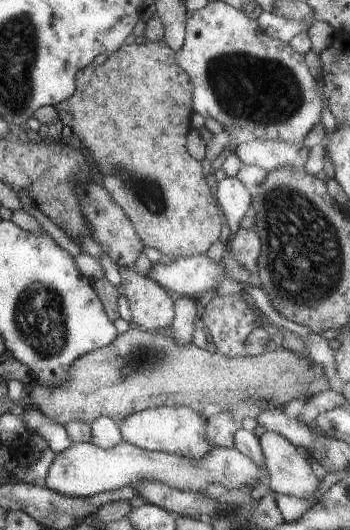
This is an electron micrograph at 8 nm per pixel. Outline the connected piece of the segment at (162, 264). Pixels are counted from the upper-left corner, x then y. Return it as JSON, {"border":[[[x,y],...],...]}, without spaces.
{"border":[[[197,254],[174,261],[160,261],[145,277],[156,281],[177,297],[197,298],[209,290],[217,289],[228,273],[222,265],[222,259],[210,260],[206,254]]]}

